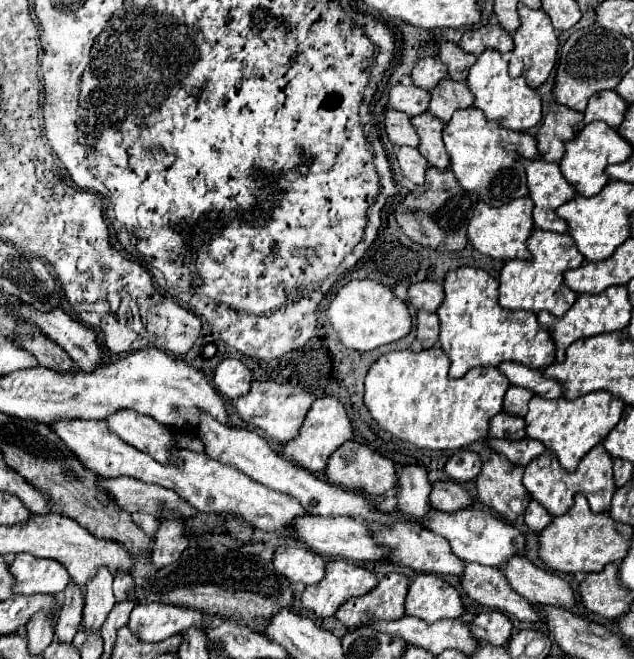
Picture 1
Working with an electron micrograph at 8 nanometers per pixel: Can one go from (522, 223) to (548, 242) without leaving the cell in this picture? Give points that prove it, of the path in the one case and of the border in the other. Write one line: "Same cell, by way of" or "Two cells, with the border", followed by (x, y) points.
Two cells, with the border (505, 262), (514, 259), (533, 259), (527, 242), (535, 228)

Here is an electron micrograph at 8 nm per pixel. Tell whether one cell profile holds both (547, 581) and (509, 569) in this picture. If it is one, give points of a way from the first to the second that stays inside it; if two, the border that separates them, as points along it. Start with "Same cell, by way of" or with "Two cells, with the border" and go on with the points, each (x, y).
Same cell, by way of (528, 573)

